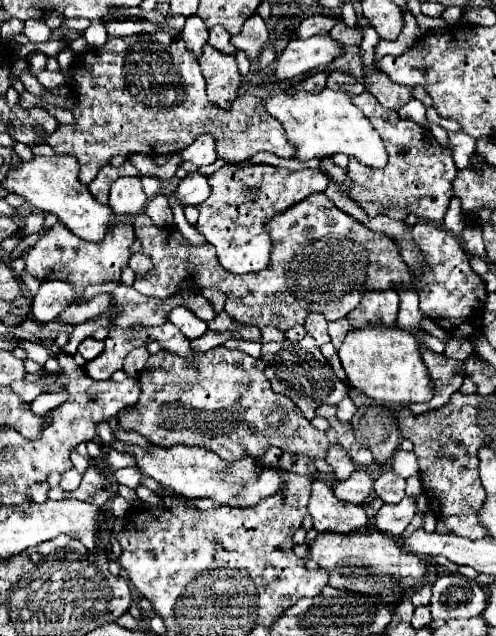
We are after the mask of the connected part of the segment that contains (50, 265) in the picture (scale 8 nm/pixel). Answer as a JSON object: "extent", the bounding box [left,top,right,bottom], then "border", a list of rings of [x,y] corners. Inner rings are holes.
{"extent":[20,221,136,301],"border":[[[56,221],[50,229],[44,231],[44,235],[34,243],[34,247],[30,247],[20,257],[26,261],[26,273],[34,275],[40,281],[58,279],[58,281],[70,283],[76,289],[76,297],[80,301],[88,285],[120,281],[120,269],[126,267],[130,259],[130,253],[132,253],[130,245],[134,243],[134,239],[136,237],[134,237],[132,223],[124,223],[124,221],[114,223],[108,229],[106,237],[98,243],[90,243],[90,241],[76,237],[66,225]]]}

